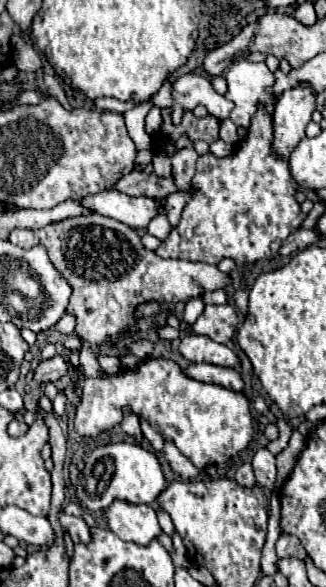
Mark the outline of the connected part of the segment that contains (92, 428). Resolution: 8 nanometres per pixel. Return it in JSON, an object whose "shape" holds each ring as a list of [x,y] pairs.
{"shape":[[[150,358],[136,372],[124,370],[120,376],[86,378],[74,426],[80,436],[98,436],[120,424],[128,412],[142,414],[198,468],[210,462],[226,462],[230,456],[244,450],[254,434],[250,402],[242,392],[190,380],[182,376],[176,362],[164,358]]]}

